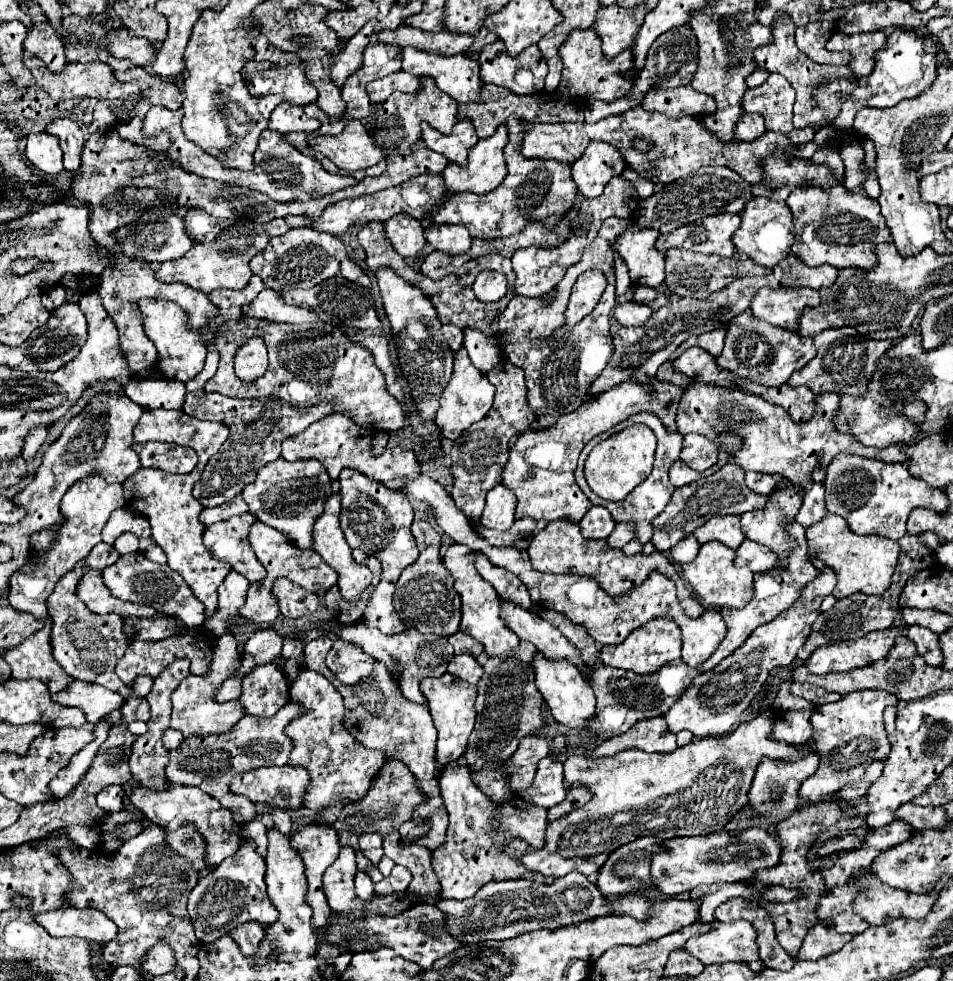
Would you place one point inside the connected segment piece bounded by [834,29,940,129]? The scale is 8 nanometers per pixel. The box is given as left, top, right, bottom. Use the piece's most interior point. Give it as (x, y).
(907, 65)

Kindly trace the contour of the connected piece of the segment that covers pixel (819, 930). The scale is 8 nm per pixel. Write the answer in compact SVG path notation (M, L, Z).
M818 921L808 931L798 959L812 959L812 961L816 961L820 957L832 955L832 953L840 951L850 939L852 939L852 935L838 933L838 931L834 931L834 927L828 927L824 921Z

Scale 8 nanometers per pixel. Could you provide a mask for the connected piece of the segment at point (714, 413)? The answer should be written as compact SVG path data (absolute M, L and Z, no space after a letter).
M692 381L680 401L680 411L676 415L676 425L682 435L686 433L700 433L706 435L710 441L718 441L720 445L720 435L722 433L734 433L742 439L742 447L736 453L728 453L720 445L720 461L704 471L698 473L690 469L684 461L676 461L670 467L670 481L674 487L684 487L694 481L698 481L702 475L712 475L726 463L734 463L742 467L744 471L756 471L756 473L772 473L790 479L796 483L800 489L808 489L812 483L812 467L818 463L818 455L822 457L824 469L832 461L834 455L838 453L854 453L854 455L864 455L864 457L874 457L882 461L898 461L898 445L888 447L884 451L876 451L876 447L864 447L852 439L852 435L836 433L832 431L832 411L836 411L836 399L840 399L838 393L822 393L816 395L816 413L808 421L792 421L790 415L782 409L776 407L748 391L742 389L728 389L728 387L716 387L710 383L702 381Z

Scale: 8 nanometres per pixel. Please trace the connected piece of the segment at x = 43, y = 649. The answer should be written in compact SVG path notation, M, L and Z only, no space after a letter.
M48 623L44 631L32 635L32 639L26 639L20 647L6 651L4 659L10 665L14 679L40 679L46 683L50 693L58 693L74 679L68 679L64 669L52 657L50 627L52 623Z

